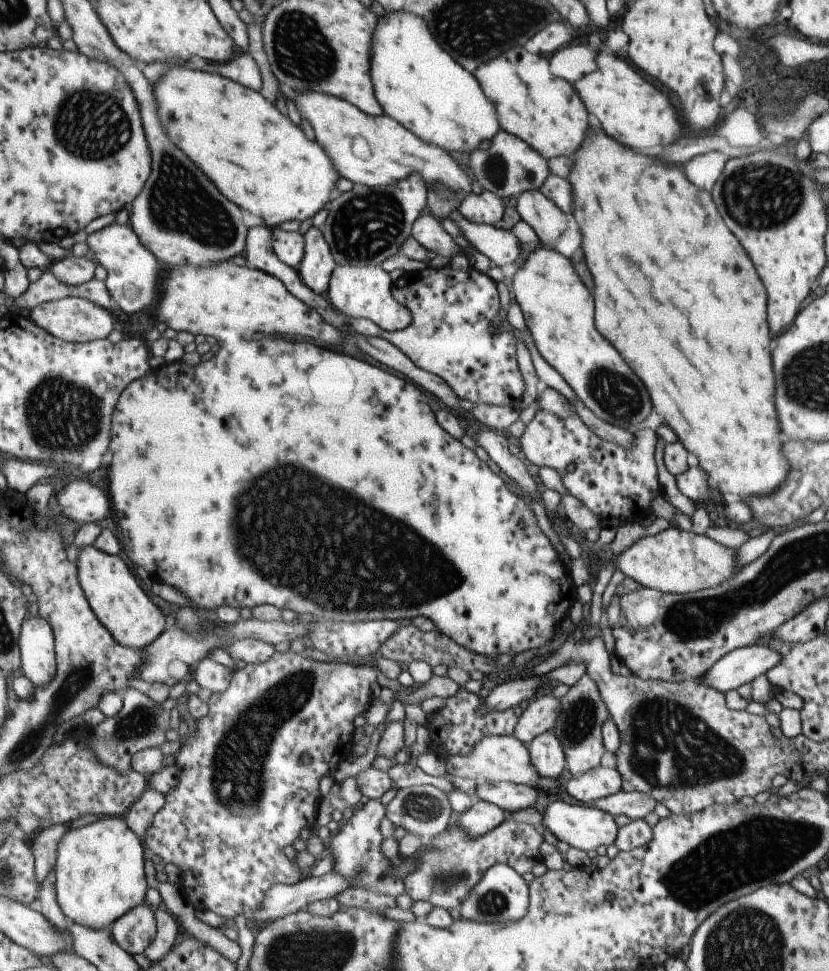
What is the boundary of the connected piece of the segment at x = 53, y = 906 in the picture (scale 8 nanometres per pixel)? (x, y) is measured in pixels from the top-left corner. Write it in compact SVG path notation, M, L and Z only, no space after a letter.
M54 868L49 870L49 874L39 884L36 908L43 915L43 918L46 918L47 922L51 924L51 928L59 930L61 934L65 932L65 928L68 928L67 918L55 902Z

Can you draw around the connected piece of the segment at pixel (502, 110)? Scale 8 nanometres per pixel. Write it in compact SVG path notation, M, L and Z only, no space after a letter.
M523 48L507 50L491 62L477 64L471 72L495 108L499 128L526 142L545 160L569 156L581 146L587 132L587 111L572 83L549 74L547 60Z

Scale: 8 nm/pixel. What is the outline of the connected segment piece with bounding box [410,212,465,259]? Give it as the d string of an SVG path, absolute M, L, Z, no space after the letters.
M429 212L417 216L411 224L410 235L425 249L433 254L451 259L453 256L464 254L464 250L457 248L450 236L441 228L438 219Z

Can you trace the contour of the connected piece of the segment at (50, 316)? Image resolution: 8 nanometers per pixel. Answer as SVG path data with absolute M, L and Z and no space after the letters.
M72 296L38 304L30 312L29 319L51 336L68 343L84 343L105 339L114 329L113 312L103 310L92 302L87 302L87 299Z

